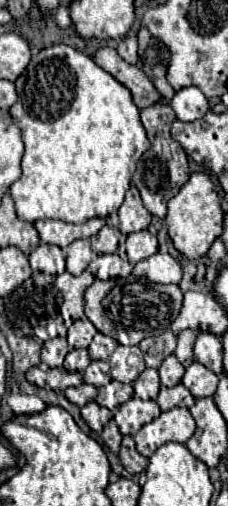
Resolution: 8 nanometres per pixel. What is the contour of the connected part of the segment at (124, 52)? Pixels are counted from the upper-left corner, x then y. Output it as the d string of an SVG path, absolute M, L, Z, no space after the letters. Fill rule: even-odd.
M125 37L123 41L119 41L117 51L127 63L137 63L137 39L135 37Z

